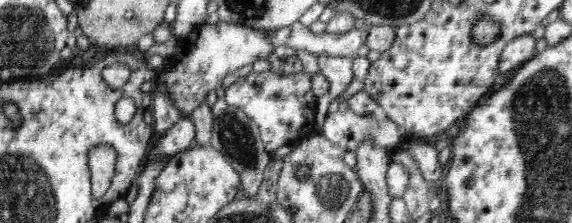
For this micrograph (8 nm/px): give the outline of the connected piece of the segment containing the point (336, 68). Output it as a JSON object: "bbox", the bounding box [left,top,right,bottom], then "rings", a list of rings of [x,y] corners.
{"bbox":[315,54,354,129],"rings":[[[325,54],[316,57],[320,73],[329,82],[328,92],[317,98],[316,102],[315,127],[320,129],[328,115],[328,106],[350,86],[350,82],[354,79],[354,73],[352,72],[353,59],[351,58],[326,56]]]}

